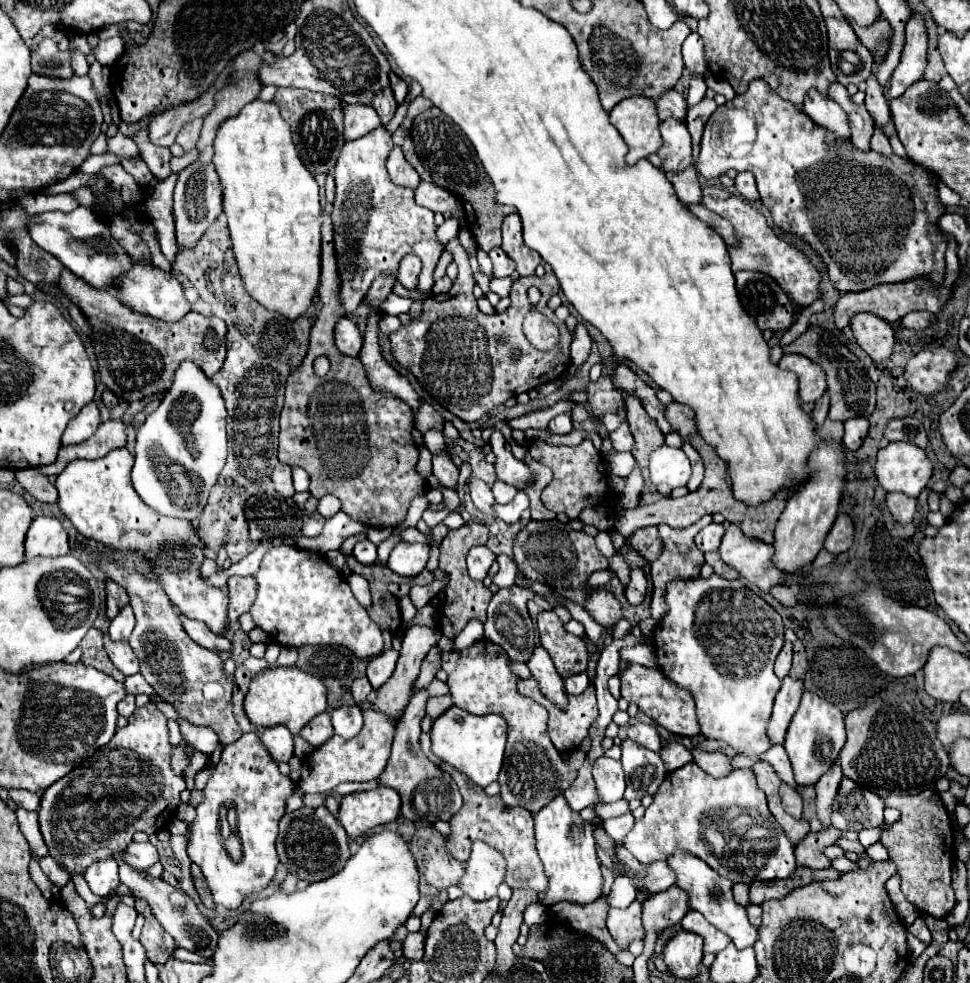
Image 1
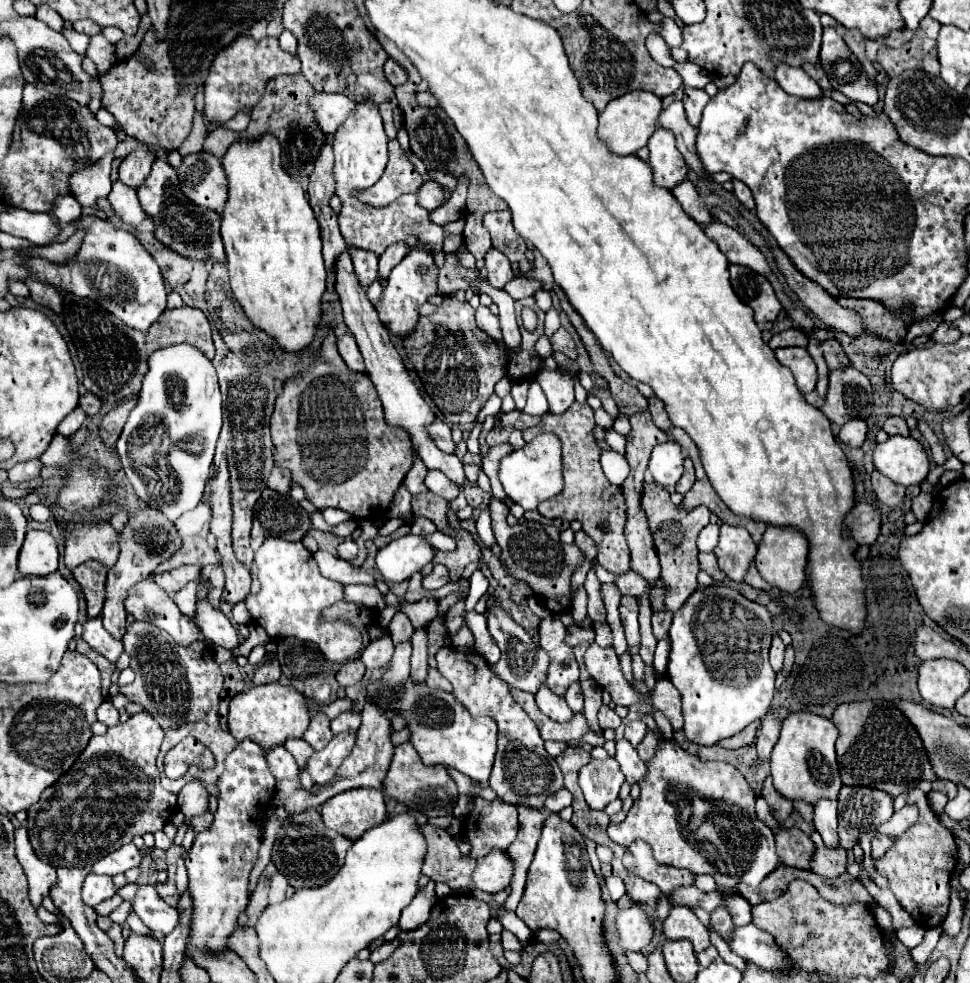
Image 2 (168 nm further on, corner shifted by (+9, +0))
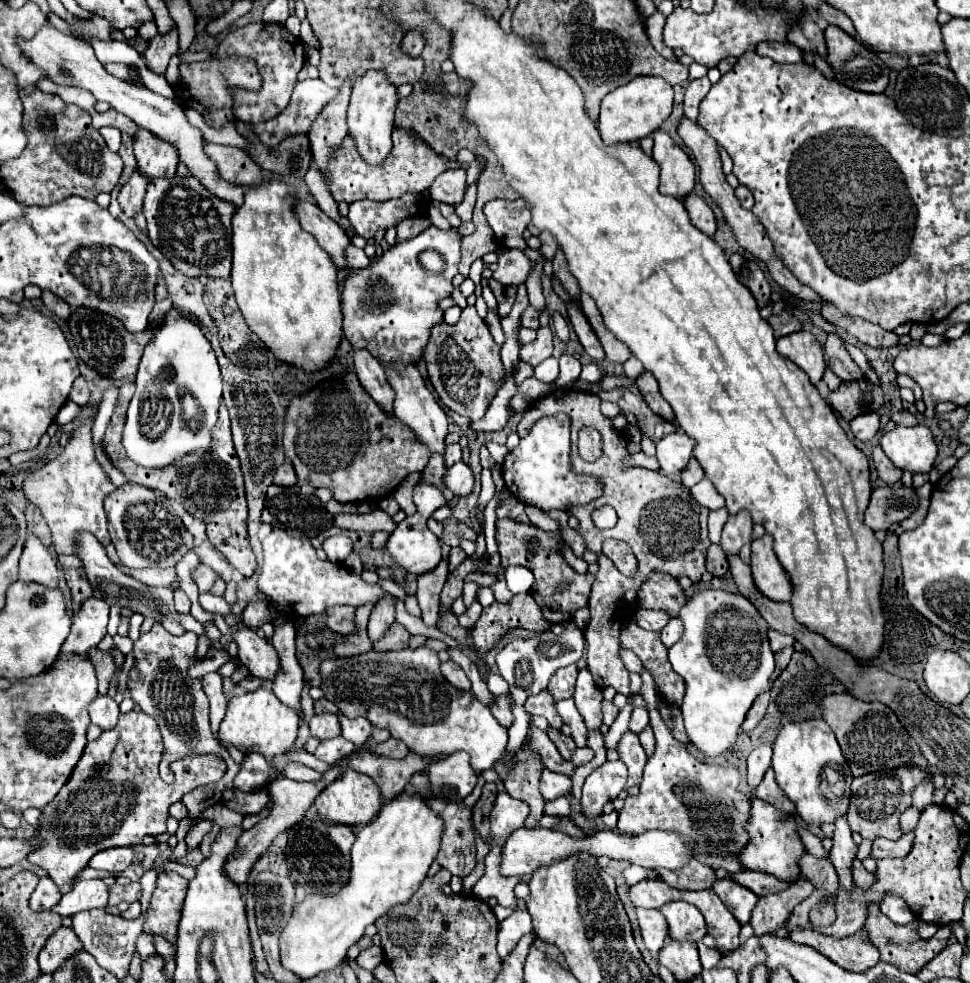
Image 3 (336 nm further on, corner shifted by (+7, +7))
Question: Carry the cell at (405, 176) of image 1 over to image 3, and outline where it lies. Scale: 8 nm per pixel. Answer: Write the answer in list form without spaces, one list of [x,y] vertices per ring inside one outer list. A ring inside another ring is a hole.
[[[394,127],[392,133],[392,151],[390,157],[382,165],[366,165],[362,157],[358,157],[358,149],[354,149],[354,139],[350,135],[344,137],[342,145],[338,147],[338,153],[334,153],[334,161],[330,163],[330,187],[332,187],[332,197],[336,203],[354,203],[358,199],[374,199],[374,201],[388,201],[388,199],[398,199],[406,193],[420,195],[428,191],[432,181],[444,173],[446,161],[434,153],[434,149],[422,141],[420,137],[412,137],[410,129],[404,127]]]

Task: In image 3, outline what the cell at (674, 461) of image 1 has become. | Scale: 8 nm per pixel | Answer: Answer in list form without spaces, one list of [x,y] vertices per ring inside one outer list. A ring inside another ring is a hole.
[[[676,431],[676,433],[662,437],[656,443],[656,457],[660,461],[662,473],[674,475],[674,473],[682,471],[692,457],[694,445],[696,445],[696,441],[692,437],[688,437],[686,433]]]

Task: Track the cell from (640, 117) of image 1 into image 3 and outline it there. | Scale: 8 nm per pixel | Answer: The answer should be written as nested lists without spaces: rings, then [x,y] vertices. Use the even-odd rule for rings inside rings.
[[[636,77],[626,85],[620,85],[602,99],[598,131],[606,145],[632,143],[648,137],[670,117],[672,113],[672,87],[662,77]]]

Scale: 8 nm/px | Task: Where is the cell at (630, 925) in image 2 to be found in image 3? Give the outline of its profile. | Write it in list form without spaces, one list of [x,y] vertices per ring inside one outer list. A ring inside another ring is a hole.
[[[636,909],[640,933],[646,943],[646,947],[652,951],[652,955],[658,955],[658,951],[664,947],[664,941],[668,937],[668,925],[666,919],[658,909]]]

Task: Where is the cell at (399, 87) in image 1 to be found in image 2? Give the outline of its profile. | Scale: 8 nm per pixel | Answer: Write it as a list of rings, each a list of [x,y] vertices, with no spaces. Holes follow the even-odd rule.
[[[392,58],[384,64],[384,74],[386,74],[386,78],[388,78],[388,82],[392,84],[392,86],[400,86],[400,84],[404,84],[406,82],[406,72],[404,72],[404,68],[400,68]]]

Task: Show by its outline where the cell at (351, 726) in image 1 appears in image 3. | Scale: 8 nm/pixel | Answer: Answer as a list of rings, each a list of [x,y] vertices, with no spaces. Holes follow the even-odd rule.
[[[338,715],[340,717],[340,723],[342,723],[342,735],[352,741],[356,747],[364,747],[370,733],[372,733],[372,725],[370,721],[358,717],[358,719],[348,719],[344,715]]]

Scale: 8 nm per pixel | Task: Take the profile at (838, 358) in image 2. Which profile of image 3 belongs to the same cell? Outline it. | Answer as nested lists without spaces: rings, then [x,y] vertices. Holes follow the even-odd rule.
[[[832,335],[832,341],[826,341],[824,345],[824,359],[830,369],[842,379],[842,381],[858,381],[864,379],[864,371],[854,363],[854,359],[848,355],[848,351],[842,345],[842,339],[838,335]]]

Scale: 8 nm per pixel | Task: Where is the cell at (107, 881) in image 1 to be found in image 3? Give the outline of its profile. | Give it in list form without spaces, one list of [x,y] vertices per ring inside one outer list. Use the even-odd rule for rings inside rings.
[[[88,879],[74,885],[74,889],[66,895],[62,895],[60,903],[54,905],[52,911],[56,911],[62,917],[72,917],[74,913],[94,909],[94,907],[106,907],[108,903],[108,887],[100,879]]]

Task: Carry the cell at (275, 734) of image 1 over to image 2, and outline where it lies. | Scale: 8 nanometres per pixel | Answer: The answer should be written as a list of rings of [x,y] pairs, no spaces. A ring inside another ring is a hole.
[[[272,746],[266,750],[266,760],[270,766],[270,772],[276,776],[276,780],[282,778],[296,778],[300,768],[294,760],[294,756],[284,746]]]

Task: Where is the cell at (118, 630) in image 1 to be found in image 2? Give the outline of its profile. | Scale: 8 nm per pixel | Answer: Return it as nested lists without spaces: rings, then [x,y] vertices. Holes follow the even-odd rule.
[[[144,508],[138,514],[130,516],[126,522],[124,532],[120,534],[120,558],[116,562],[116,566],[112,568],[112,572],[108,572],[108,584],[106,584],[106,602],[104,602],[104,610],[102,610],[102,622],[104,628],[116,636],[122,638],[124,630],[126,630],[126,608],[124,608],[124,596],[128,594],[128,588],[132,588],[132,584],[144,580],[146,576],[152,574],[152,570],[164,560],[168,558],[174,550],[180,548],[180,536],[176,534],[174,524],[160,512],[154,508]]]

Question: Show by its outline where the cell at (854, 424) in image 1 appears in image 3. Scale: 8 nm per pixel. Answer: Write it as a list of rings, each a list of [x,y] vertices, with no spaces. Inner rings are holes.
[[[864,413],[850,421],[850,429],[856,439],[870,441],[880,431],[880,415],[878,413]]]

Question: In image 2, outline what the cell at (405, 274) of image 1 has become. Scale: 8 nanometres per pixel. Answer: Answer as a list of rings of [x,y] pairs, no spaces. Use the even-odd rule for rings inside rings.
[[[410,250],[404,260],[390,272],[390,278],[386,280],[386,288],[384,288],[384,298],[378,306],[378,314],[384,326],[388,326],[388,330],[396,336],[406,336],[412,332],[416,320],[418,320],[418,312],[416,308],[420,304],[424,304],[430,296],[438,294],[438,286],[436,286],[436,276],[438,270],[434,266],[434,258],[428,252],[422,250]]]

